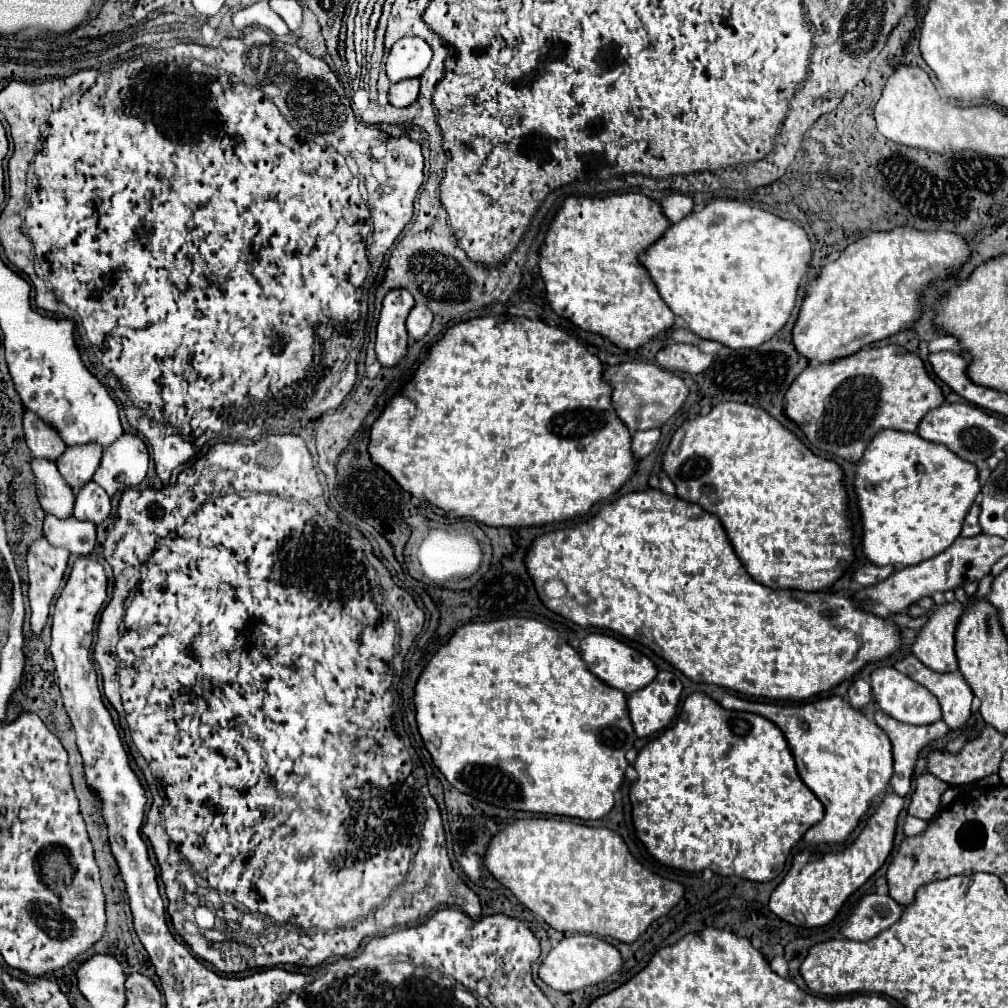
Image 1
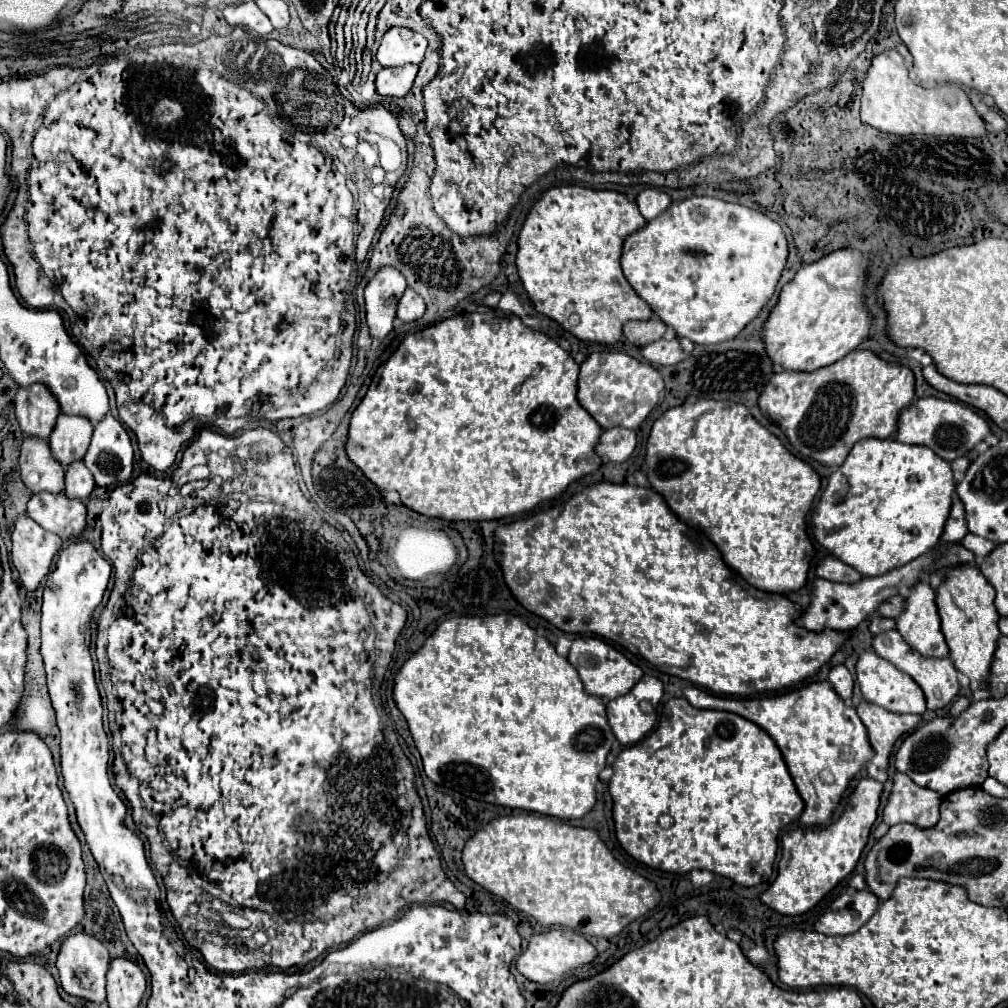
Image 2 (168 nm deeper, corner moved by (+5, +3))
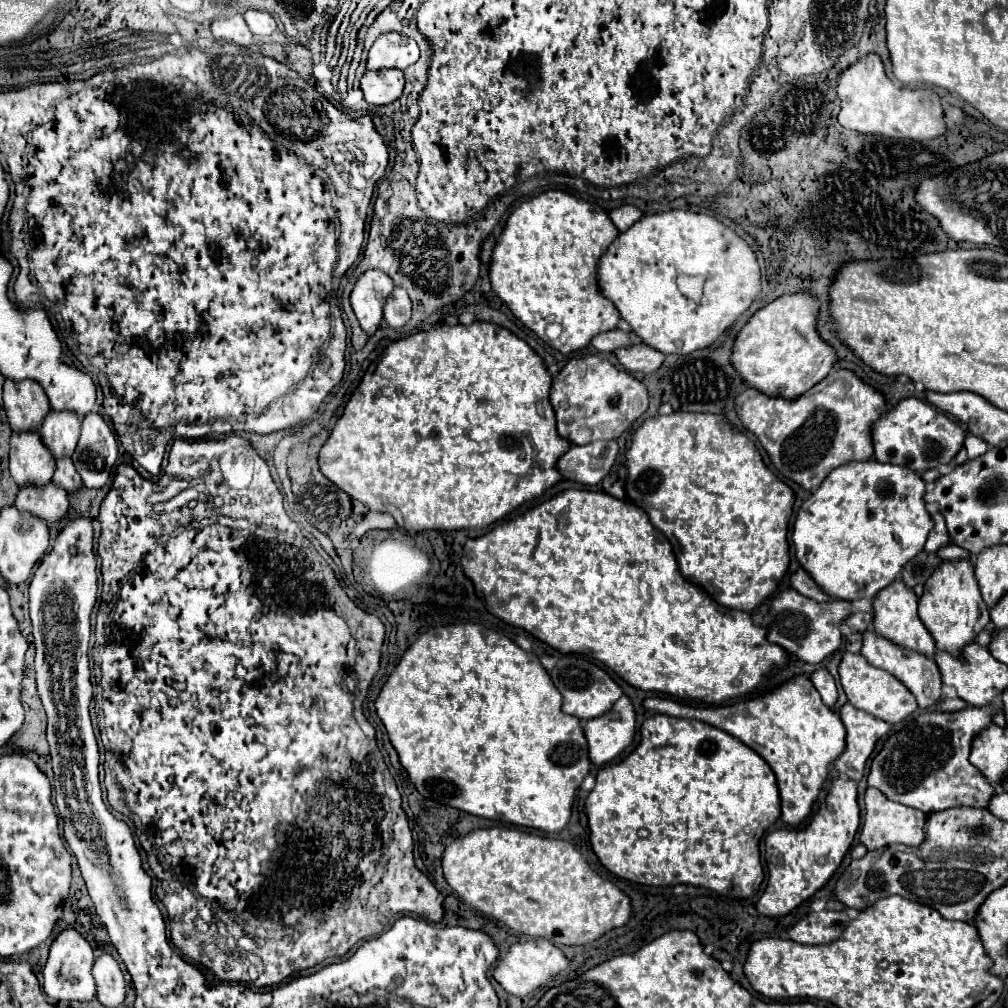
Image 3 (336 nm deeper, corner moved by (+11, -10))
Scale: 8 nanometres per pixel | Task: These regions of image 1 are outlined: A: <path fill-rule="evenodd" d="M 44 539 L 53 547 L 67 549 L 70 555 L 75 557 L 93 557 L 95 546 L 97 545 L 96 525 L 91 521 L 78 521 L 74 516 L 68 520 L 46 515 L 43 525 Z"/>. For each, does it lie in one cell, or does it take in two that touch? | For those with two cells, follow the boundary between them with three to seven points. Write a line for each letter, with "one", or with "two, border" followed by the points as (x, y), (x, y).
A: one

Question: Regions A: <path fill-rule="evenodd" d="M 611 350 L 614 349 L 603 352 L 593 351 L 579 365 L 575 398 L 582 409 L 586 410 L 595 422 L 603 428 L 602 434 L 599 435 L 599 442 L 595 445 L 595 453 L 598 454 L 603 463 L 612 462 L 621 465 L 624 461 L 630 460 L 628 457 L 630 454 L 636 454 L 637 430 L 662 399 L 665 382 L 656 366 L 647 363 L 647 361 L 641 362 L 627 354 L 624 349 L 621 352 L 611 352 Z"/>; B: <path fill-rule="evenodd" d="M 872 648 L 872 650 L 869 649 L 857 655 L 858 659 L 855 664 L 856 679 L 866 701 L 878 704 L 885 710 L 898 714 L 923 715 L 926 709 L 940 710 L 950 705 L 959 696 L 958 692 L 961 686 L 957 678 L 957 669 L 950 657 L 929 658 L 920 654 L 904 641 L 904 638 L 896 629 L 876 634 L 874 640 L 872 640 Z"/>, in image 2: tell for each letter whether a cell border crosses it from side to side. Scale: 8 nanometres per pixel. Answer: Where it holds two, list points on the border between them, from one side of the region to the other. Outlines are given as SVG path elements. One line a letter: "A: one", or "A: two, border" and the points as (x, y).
A: two, border (603, 430), (614, 425), (622, 425), (636, 430)
B: two, border (872, 650), (899, 669), (905, 671), (916, 682), (924, 695), (927, 708)

